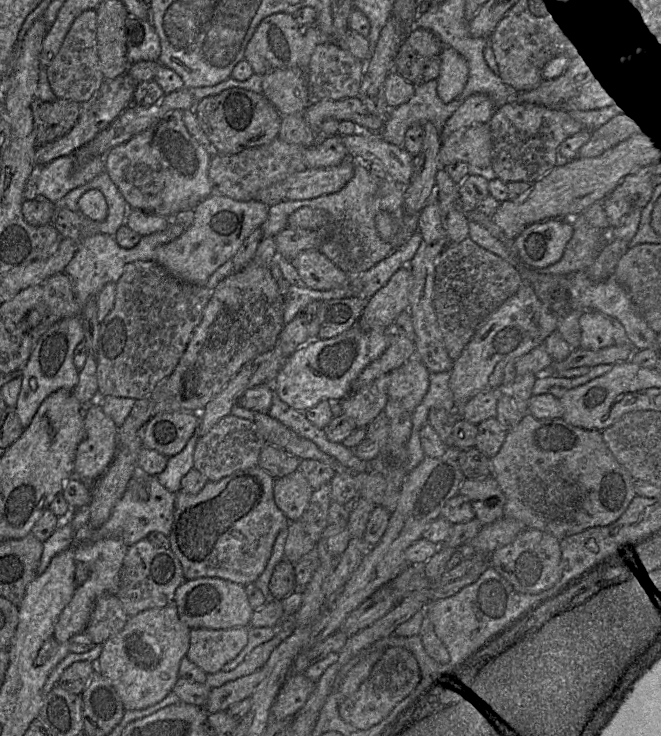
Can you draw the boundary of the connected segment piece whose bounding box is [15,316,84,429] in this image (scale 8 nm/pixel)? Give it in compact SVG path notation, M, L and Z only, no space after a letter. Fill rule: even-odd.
M79 316L59 320L39 338L21 375L22 384L15 406L23 429L30 425L39 406L51 393L60 389L73 391L79 375L73 362L74 350L83 339L84 330Z

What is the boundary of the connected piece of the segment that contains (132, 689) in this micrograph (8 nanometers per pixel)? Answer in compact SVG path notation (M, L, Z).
M172 602L164 607L147 609L129 617L124 628L101 645L96 670L111 683L125 711L150 707L171 693L178 679L179 663L189 645L189 631L190 629L179 620L176 606Z

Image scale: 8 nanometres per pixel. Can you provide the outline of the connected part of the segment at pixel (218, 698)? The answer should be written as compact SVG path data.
M259 670L220 687L211 688L203 708L207 713L216 713L225 711L244 699L250 699L261 678L262 671Z

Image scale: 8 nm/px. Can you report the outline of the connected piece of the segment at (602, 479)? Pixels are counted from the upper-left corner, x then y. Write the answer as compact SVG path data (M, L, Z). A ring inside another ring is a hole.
M530 413L525 414L520 423L507 433L500 451L490 459L492 476L506 498L503 516L521 521L527 529L553 534L559 540L618 520L637 496L637 481L617 461L602 432L574 426L563 417L536 418Z

